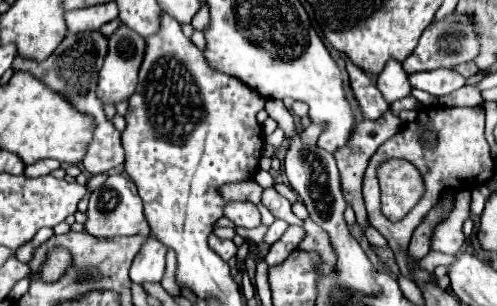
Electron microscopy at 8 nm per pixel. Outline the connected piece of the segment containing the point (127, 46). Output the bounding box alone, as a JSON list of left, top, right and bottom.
[98,25,146,105]

